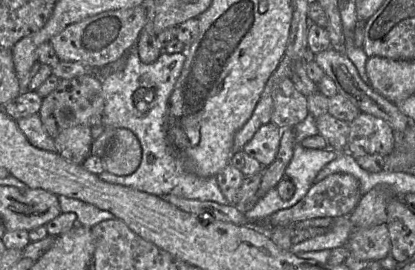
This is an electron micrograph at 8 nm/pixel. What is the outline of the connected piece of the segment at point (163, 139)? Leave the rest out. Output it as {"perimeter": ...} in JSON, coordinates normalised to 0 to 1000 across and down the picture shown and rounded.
{"perimeter":[[[325,167],[301,200],[299,215],[301,233],[292,259],[243,293],[251,359],[246,463],[311,478],[340,533],[342,593],[330,630],[313,648],[289,652],[246,637],[239,644],[241,663],[386,730],[427,722],[451,737],[554,759],[520,656],[484,656],[463,637],[451,611],[455,593],[434,578],[402,511],[400,444],[407,367],[446,233],[446,200],[441,193],[419,200],[390,193],[373,230],[349,237],[337,222]]]}

